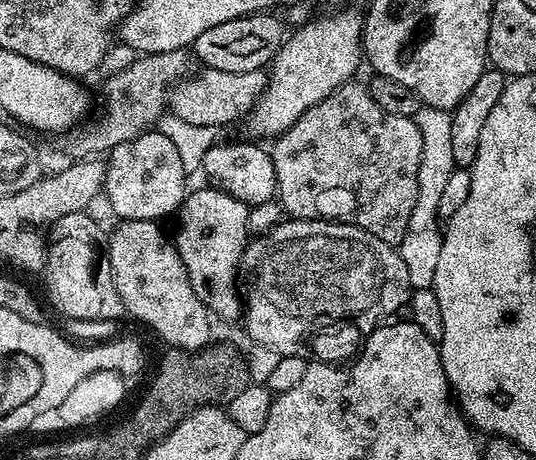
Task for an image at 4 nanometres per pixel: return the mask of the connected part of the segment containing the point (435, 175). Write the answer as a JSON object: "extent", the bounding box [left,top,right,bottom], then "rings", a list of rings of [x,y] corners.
{"extent":[397,106,456,289],"rings":[[[420,106],[414,116],[417,130],[421,130],[421,166],[417,166],[417,202],[413,202],[413,214],[409,214],[409,226],[405,238],[397,246],[405,270],[409,270],[412,289],[434,288],[437,278],[437,261],[441,258],[443,228],[438,214],[441,194],[456,170],[453,162],[453,122],[451,112],[441,108]]]}

